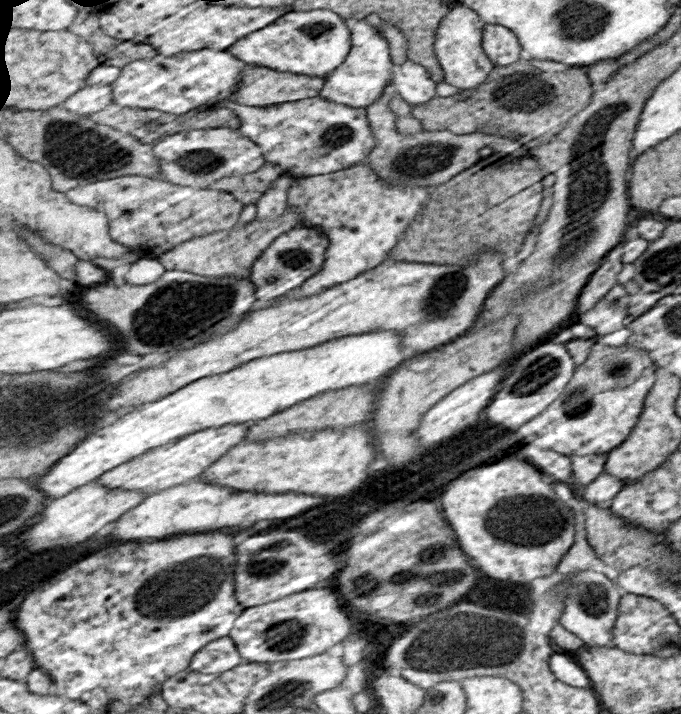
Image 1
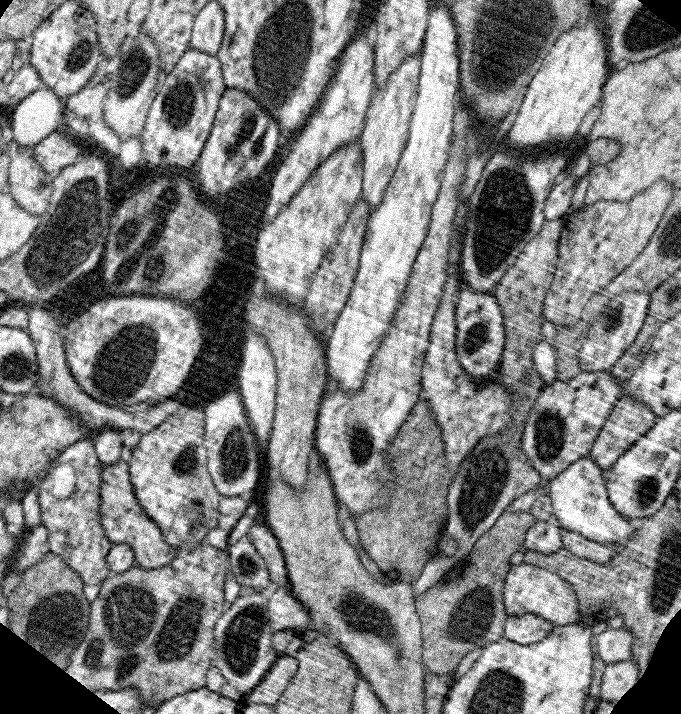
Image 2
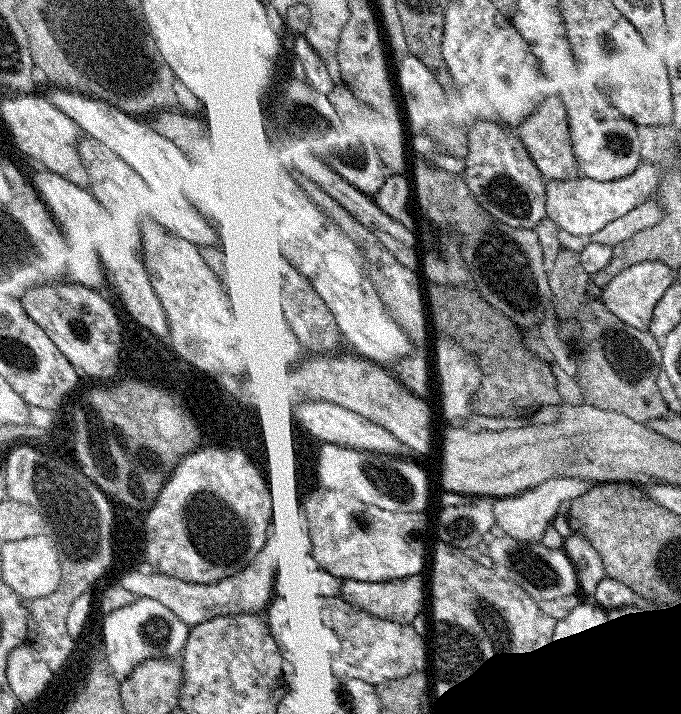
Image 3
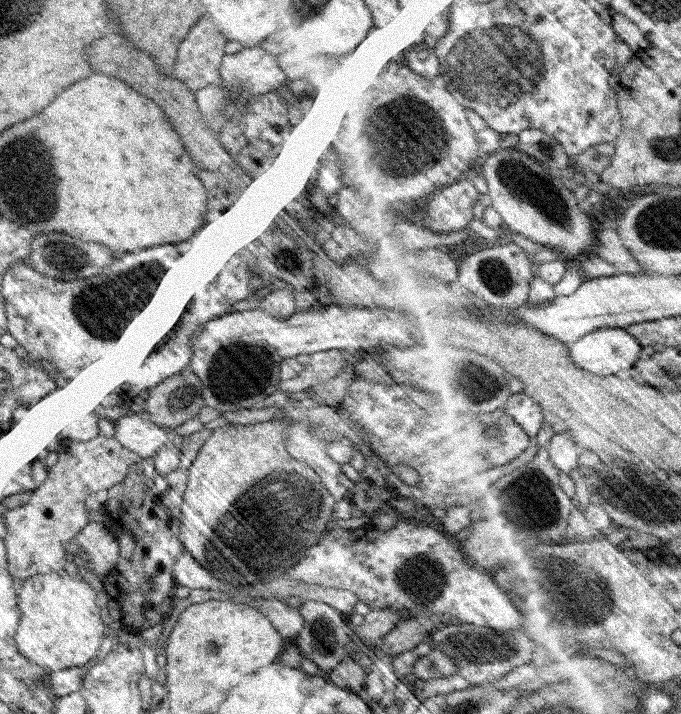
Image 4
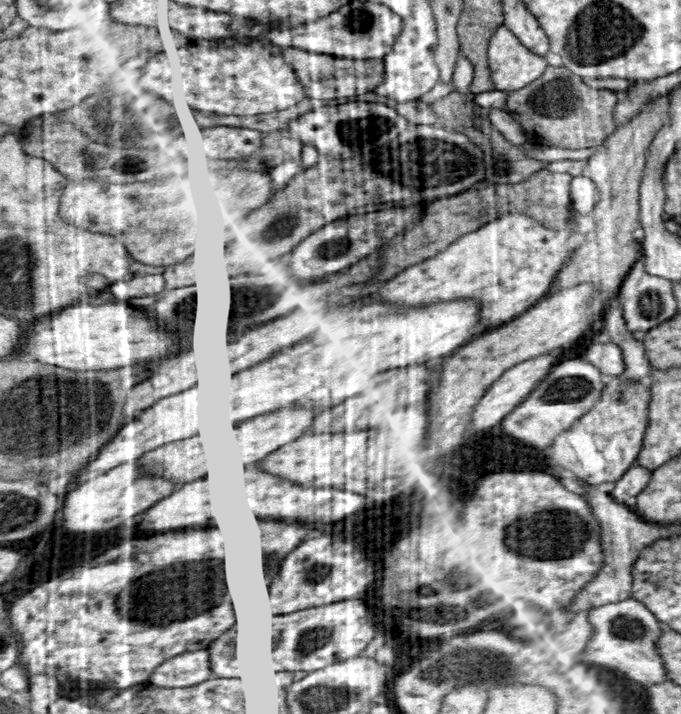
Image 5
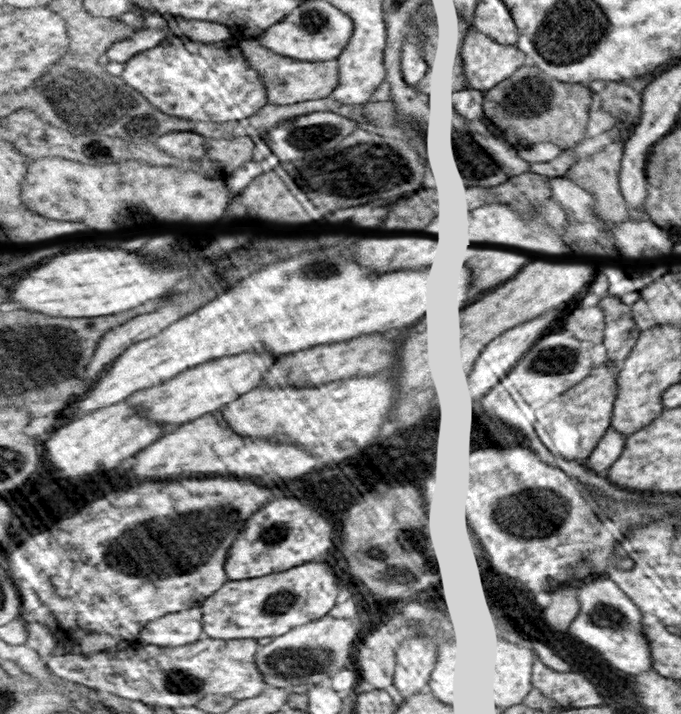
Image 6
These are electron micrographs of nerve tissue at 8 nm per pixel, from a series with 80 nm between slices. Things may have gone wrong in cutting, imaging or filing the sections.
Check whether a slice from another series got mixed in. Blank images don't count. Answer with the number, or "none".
4

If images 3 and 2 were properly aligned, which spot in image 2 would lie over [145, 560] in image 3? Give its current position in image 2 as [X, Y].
[63, 322]

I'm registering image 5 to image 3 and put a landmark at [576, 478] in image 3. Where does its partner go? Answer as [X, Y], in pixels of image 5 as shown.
[645, 198]

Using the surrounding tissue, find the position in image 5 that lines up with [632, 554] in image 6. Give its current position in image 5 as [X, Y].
[662, 574]

